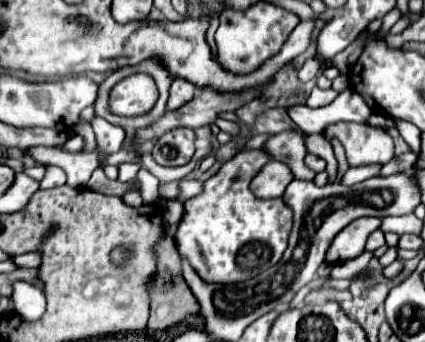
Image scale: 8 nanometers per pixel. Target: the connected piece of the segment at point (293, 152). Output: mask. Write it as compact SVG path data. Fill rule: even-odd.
M287 130L281 134L269 136L262 149L273 160L287 162L289 168L293 170L295 178L303 178L303 180L315 178L315 172L305 164L305 146L303 146L303 138L297 130Z

